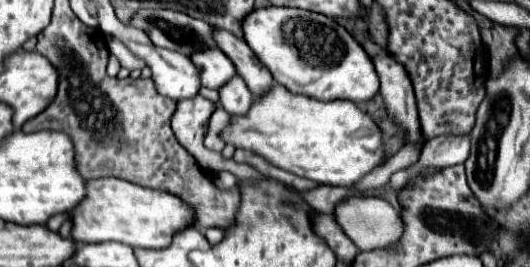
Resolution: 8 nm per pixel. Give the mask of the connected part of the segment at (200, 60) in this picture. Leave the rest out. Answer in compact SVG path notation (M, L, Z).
M222 50L198 52L196 56L192 56L192 62L200 68L202 84L206 88L218 90L236 76L236 66L232 64L232 60L228 60L228 56L224 56Z

